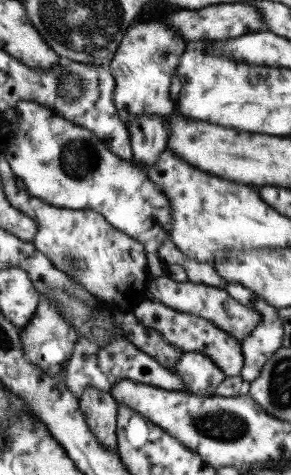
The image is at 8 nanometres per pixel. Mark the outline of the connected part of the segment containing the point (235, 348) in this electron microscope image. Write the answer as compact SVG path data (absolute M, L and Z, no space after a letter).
M150 299L142 300L132 309L132 312L138 323L158 332L164 342L180 350L180 352L200 352L212 360L212 363L222 371L225 377L239 375L243 364L239 341L225 331L218 329L212 322L195 315L174 311L170 307Z

